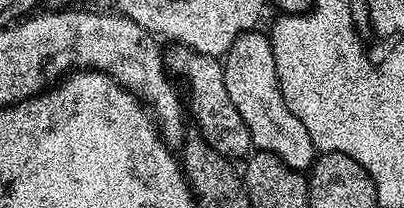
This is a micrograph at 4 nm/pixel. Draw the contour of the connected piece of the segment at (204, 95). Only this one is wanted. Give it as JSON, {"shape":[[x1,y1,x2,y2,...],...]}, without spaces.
{"shape":[[175,44,171,49,174,50,165,54,165,66,175,78,186,80,186,89,190,92,188,113,193,124,198,125,207,143,226,158,245,158,252,149,250,132,248,127,244,127,244,119,240,119,240,111,236,111,228,95,228,87,224,87,223,62,219,58,197,53,187,45]]}

